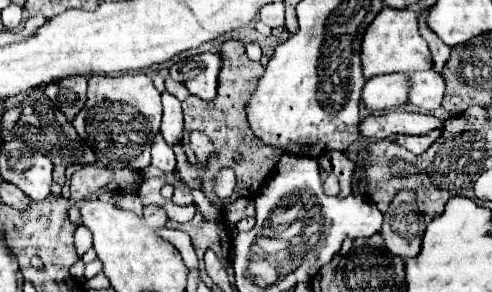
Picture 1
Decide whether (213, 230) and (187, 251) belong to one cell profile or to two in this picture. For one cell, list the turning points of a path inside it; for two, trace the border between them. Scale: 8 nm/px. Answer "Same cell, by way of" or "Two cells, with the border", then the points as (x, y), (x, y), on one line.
Two cells, with the border (166, 226), (168, 228), (179, 229), (180, 231), (187, 233), (190, 236), (190, 239), (192, 240), (192, 245), (194, 246), (194, 249), (196, 251)

